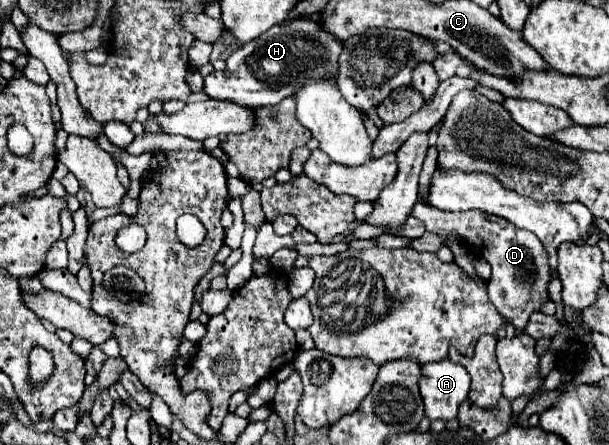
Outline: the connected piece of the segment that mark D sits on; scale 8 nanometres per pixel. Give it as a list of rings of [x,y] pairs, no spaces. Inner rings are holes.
[[[418,202],[412,208],[412,216],[426,224],[428,232],[438,236],[456,234],[460,236],[468,248],[478,248],[482,258],[492,266],[492,278],[488,280],[488,296],[496,310],[506,316],[518,332],[524,330],[532,312],[538,312],[544,302],[548,302],[548,282],[550,282],[550,266],[548,254],[540,240],[532,232],[524,232],[510,224],[504,218],[490,216],[478,210],[468,212],[440,212],[424,202]]]

